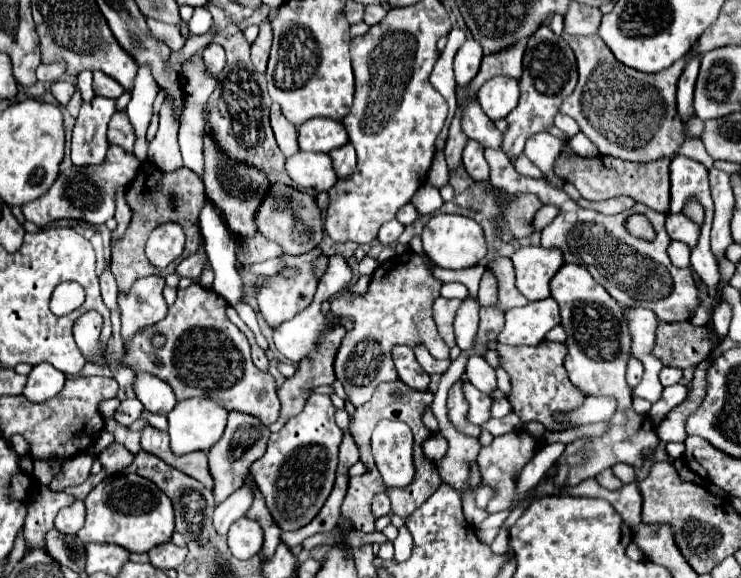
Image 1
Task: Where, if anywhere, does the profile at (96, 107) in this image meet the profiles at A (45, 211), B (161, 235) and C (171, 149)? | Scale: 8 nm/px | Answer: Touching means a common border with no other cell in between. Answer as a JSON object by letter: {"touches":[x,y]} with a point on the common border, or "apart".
{"A":{"touches":[95,162]},"B":"apart","C":"apart"}

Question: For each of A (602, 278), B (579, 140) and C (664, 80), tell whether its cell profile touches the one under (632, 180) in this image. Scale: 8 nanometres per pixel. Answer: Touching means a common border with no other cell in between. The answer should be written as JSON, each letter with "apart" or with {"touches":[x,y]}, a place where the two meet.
{"A":{"touches":[650,207]},"B":{"touches":[585,156]},"C":{"touches":[633,161]}}

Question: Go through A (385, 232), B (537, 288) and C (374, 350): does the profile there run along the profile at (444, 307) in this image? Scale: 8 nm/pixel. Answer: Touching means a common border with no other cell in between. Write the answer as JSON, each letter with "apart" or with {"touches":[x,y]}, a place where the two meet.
{"A":"apart","B":"apart","C":{"touches":[436,325]}}

